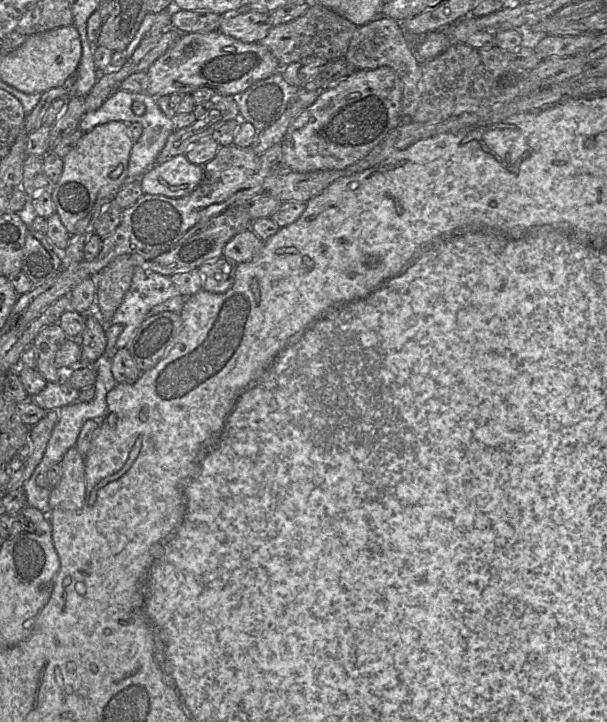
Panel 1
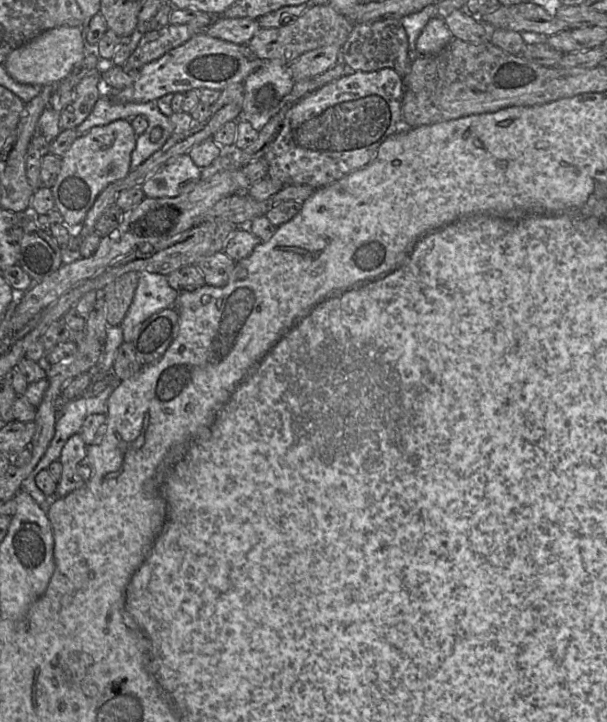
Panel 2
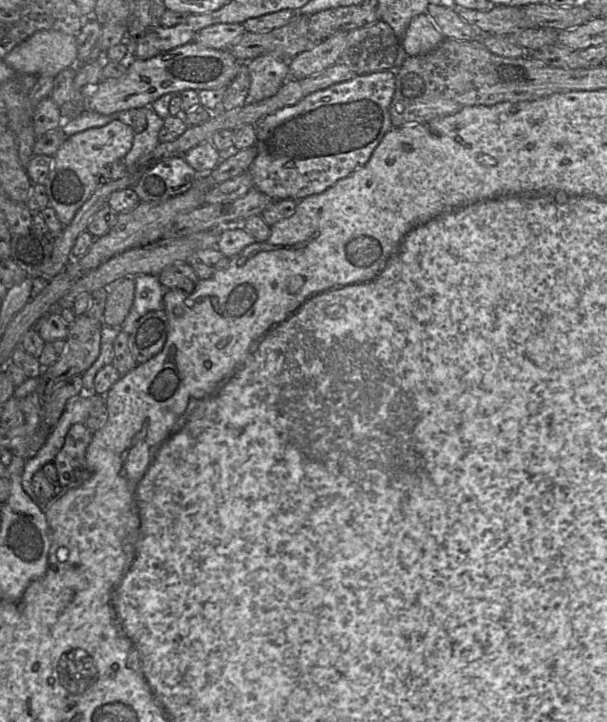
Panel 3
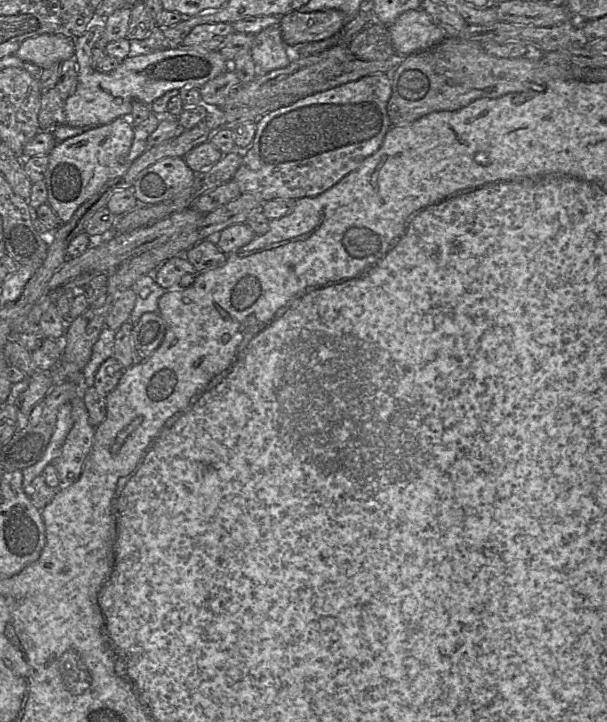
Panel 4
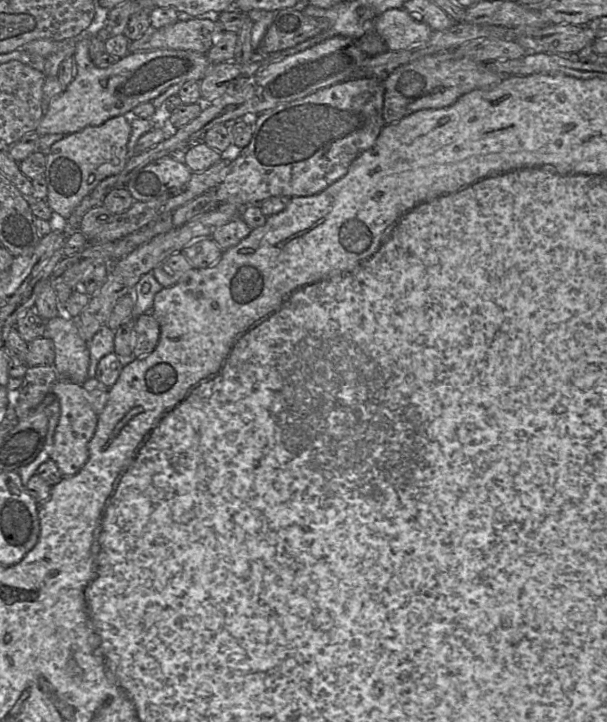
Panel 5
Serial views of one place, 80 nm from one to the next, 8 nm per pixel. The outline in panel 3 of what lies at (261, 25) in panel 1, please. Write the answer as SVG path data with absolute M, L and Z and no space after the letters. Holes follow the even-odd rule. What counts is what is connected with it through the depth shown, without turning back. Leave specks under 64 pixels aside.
M217 23L201 29L193 42L205 48L229 50L245 32L241 23Z

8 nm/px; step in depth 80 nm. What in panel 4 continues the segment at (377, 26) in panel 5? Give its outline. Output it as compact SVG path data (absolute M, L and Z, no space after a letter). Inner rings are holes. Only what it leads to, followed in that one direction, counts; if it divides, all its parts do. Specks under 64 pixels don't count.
M408 10L402 13L389 27L395 54L410 55L436 46L446 38L445 32L422 10Z

